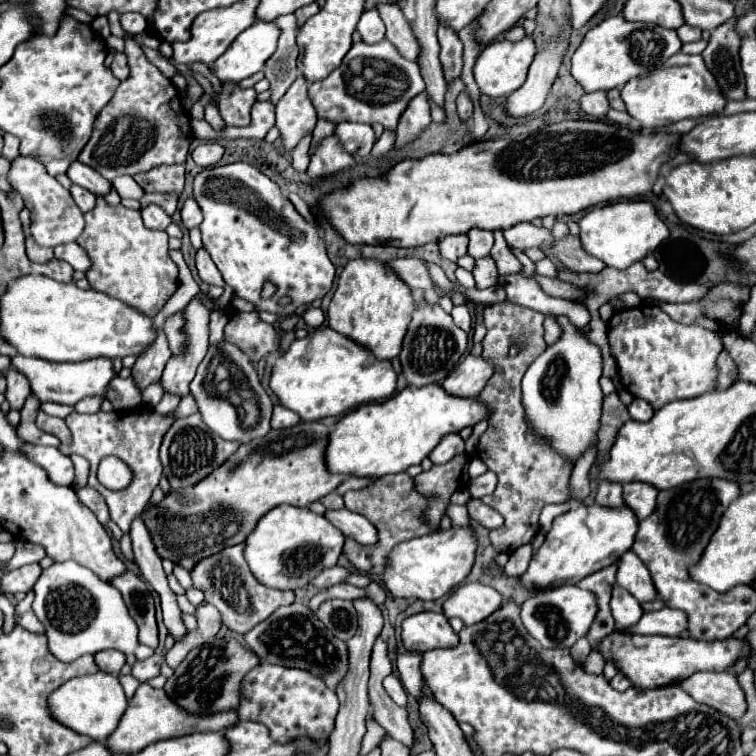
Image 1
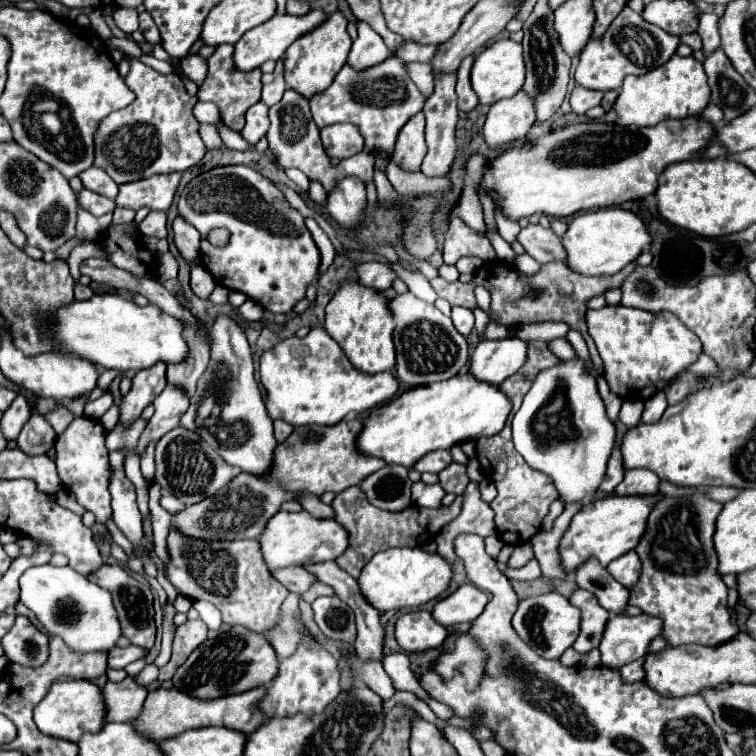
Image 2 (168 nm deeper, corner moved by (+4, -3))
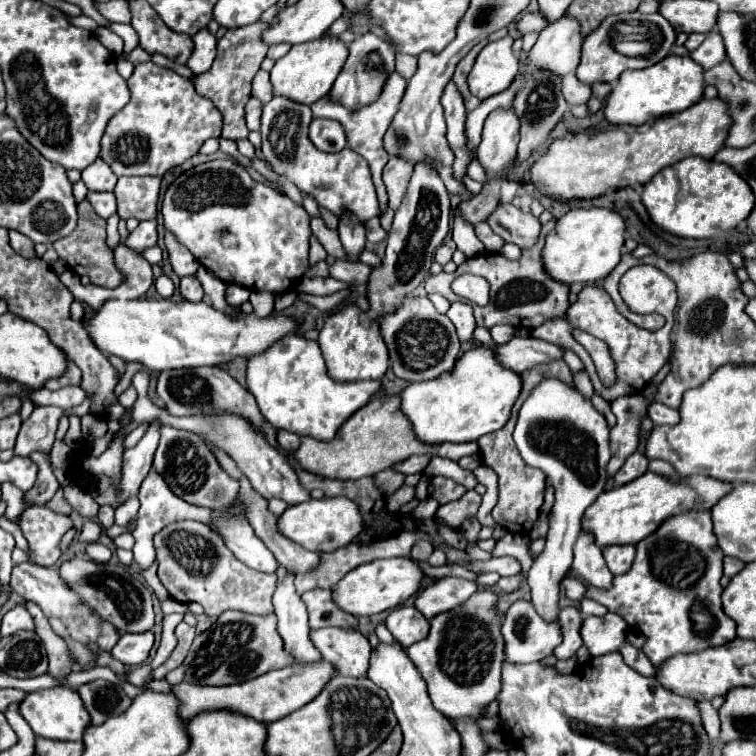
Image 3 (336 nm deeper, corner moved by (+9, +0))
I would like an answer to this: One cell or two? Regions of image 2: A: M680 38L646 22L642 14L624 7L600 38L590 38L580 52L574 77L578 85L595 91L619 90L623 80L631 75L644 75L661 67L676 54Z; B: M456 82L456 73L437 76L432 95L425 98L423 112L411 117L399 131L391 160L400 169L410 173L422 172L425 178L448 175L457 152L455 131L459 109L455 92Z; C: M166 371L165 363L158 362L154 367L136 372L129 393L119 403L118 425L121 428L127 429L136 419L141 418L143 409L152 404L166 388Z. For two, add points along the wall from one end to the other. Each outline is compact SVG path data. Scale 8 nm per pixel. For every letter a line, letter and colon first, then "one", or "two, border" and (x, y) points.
A: one
B: two, border (423, 111), (426, 152), (419, 168), (420, 171)
C: one

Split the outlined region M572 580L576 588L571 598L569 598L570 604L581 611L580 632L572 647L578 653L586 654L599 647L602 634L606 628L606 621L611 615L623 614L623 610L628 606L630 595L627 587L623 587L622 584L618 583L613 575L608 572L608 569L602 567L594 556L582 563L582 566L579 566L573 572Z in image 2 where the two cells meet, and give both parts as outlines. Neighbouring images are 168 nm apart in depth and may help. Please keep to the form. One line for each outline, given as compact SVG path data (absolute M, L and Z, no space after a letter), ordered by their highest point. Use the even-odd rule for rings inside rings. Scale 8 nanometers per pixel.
M594 556L573 572L572 580L576 588L582 588L595 595L598 603L611 615L623 614L623 610L628 606L630 595L627 587L618 583Z
M575 588L569 600L570 604L581 611L580 632L572 647L578 653L586 654L599 647L611 613L598 603L595 595L582 588Z

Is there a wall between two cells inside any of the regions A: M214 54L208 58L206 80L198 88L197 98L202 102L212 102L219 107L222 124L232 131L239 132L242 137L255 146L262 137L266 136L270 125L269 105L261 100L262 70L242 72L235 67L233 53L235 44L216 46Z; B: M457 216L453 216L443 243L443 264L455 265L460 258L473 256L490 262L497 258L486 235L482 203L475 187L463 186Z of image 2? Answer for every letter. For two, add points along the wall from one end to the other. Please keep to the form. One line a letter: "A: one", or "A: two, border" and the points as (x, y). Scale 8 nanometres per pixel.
A: two, border (260, 100), (245, 113), (244, 125), (238, 131)
B: two, border (456, 216), (478, 233), (485, 233)

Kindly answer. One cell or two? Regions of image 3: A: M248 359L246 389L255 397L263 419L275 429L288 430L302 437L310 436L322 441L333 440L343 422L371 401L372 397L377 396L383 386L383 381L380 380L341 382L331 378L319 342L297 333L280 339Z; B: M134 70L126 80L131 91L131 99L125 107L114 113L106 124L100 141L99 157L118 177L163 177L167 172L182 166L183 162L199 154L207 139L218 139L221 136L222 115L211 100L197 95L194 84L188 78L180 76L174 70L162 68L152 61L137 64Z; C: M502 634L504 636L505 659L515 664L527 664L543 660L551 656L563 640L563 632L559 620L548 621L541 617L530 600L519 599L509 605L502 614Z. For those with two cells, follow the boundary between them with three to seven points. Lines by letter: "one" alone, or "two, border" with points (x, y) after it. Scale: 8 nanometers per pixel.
A: one
B: one
C: one

